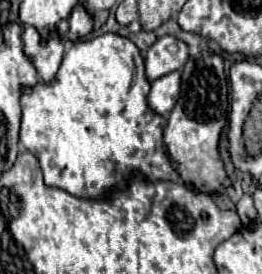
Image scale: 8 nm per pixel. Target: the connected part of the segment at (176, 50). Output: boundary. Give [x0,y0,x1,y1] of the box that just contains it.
[146,35,188,81]

